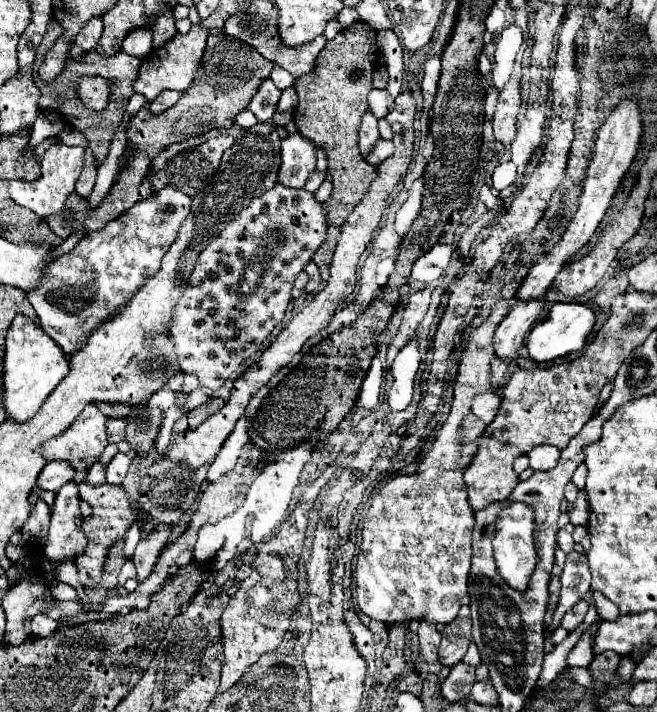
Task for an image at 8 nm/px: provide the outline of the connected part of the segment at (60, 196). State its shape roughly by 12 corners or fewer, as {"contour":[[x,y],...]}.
{"contour":[[52,144],[34,182],[12,180],[10,196],[38,216],[64,214],[84,148]]}

